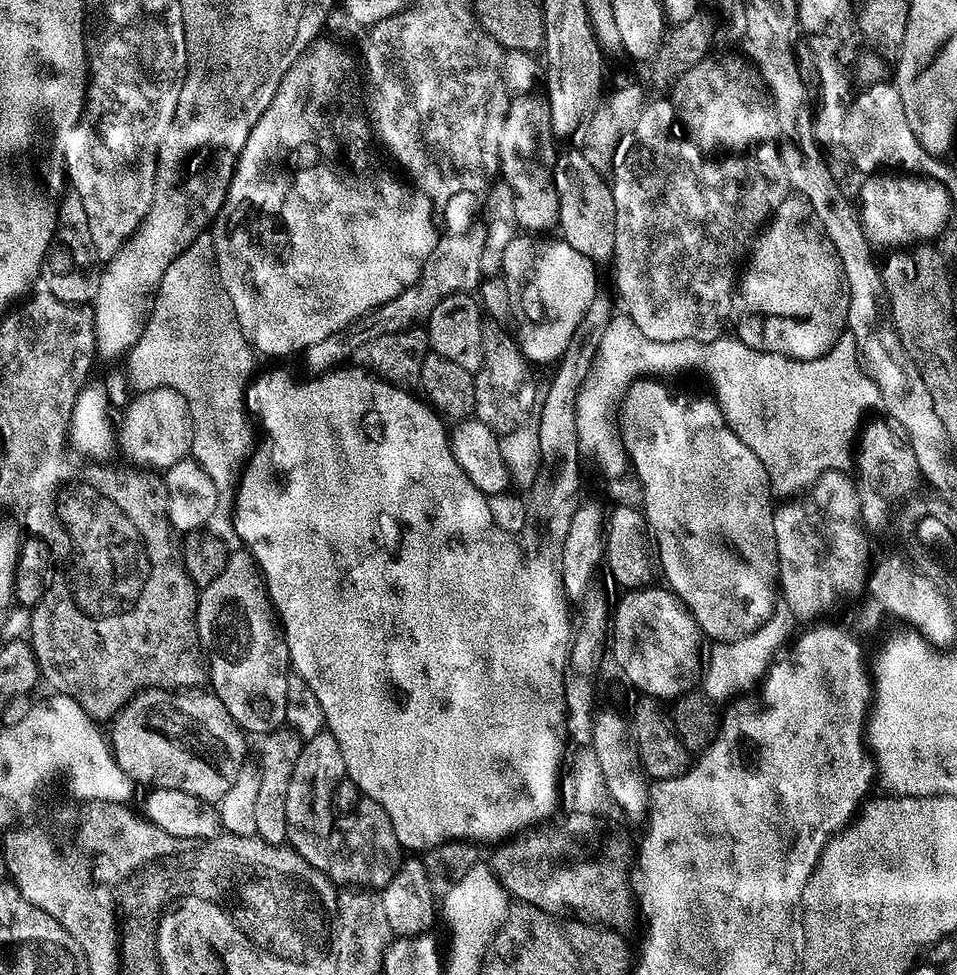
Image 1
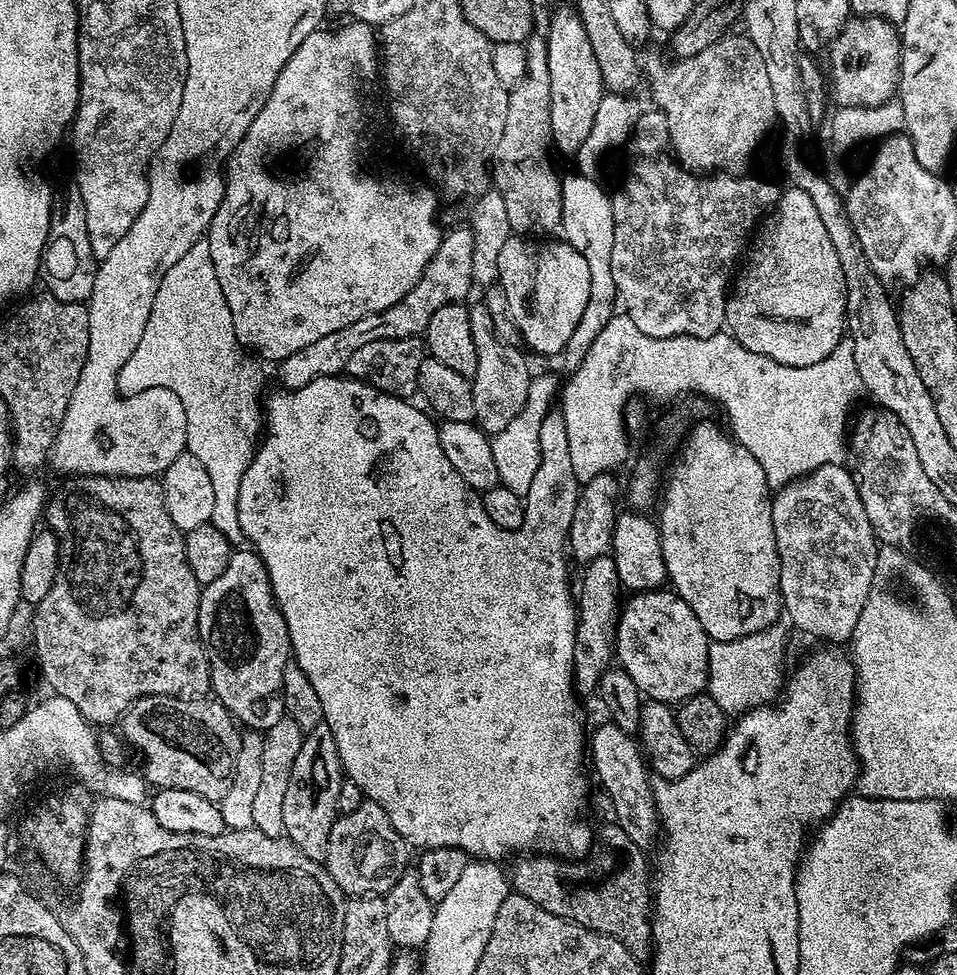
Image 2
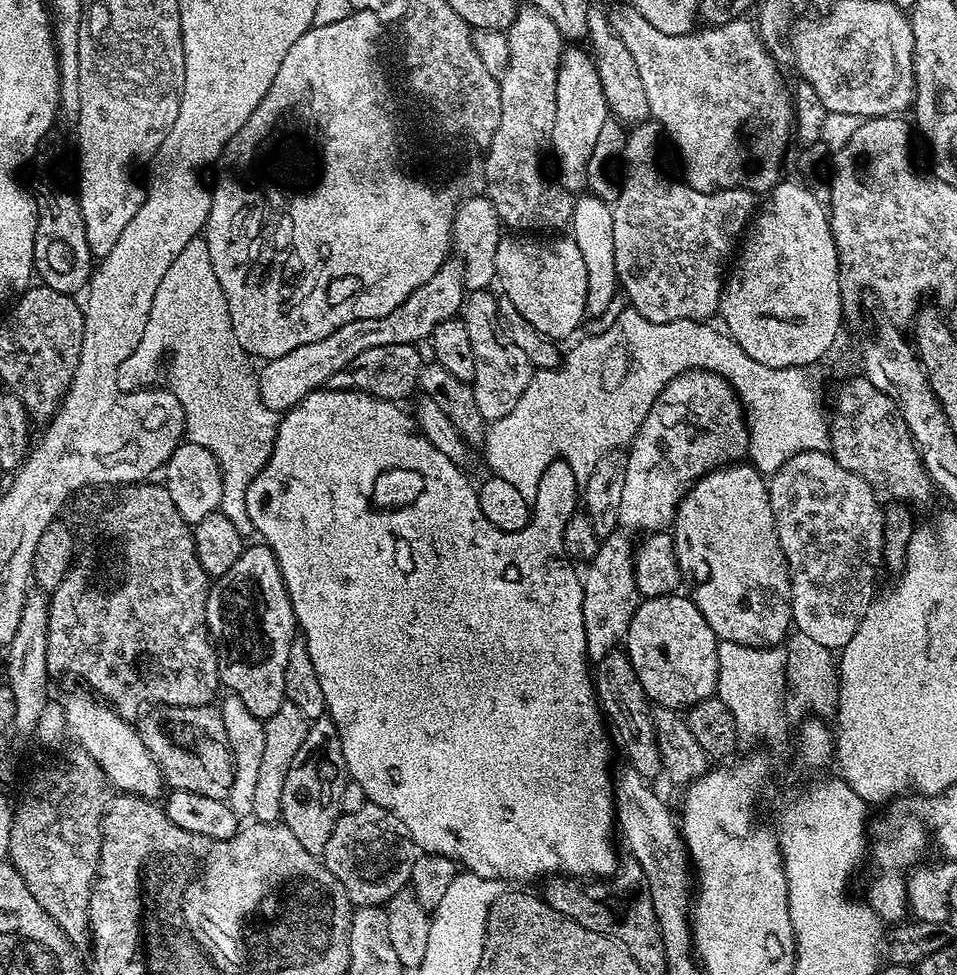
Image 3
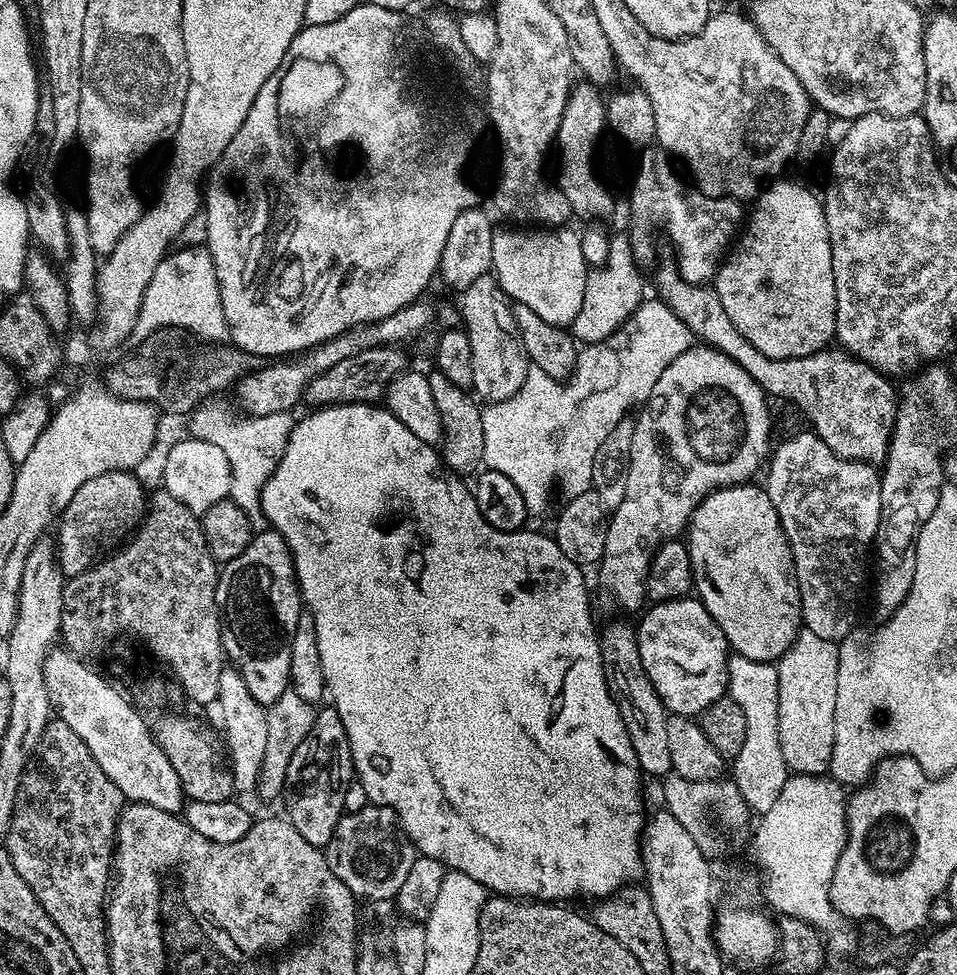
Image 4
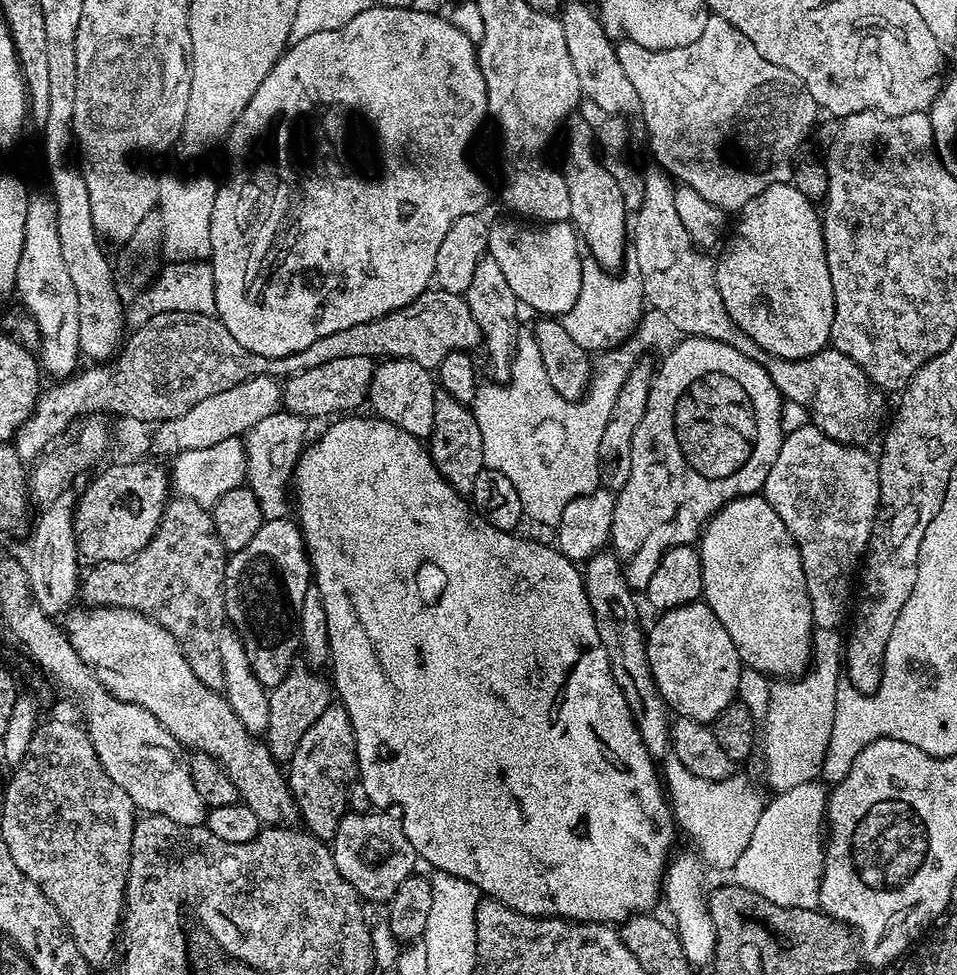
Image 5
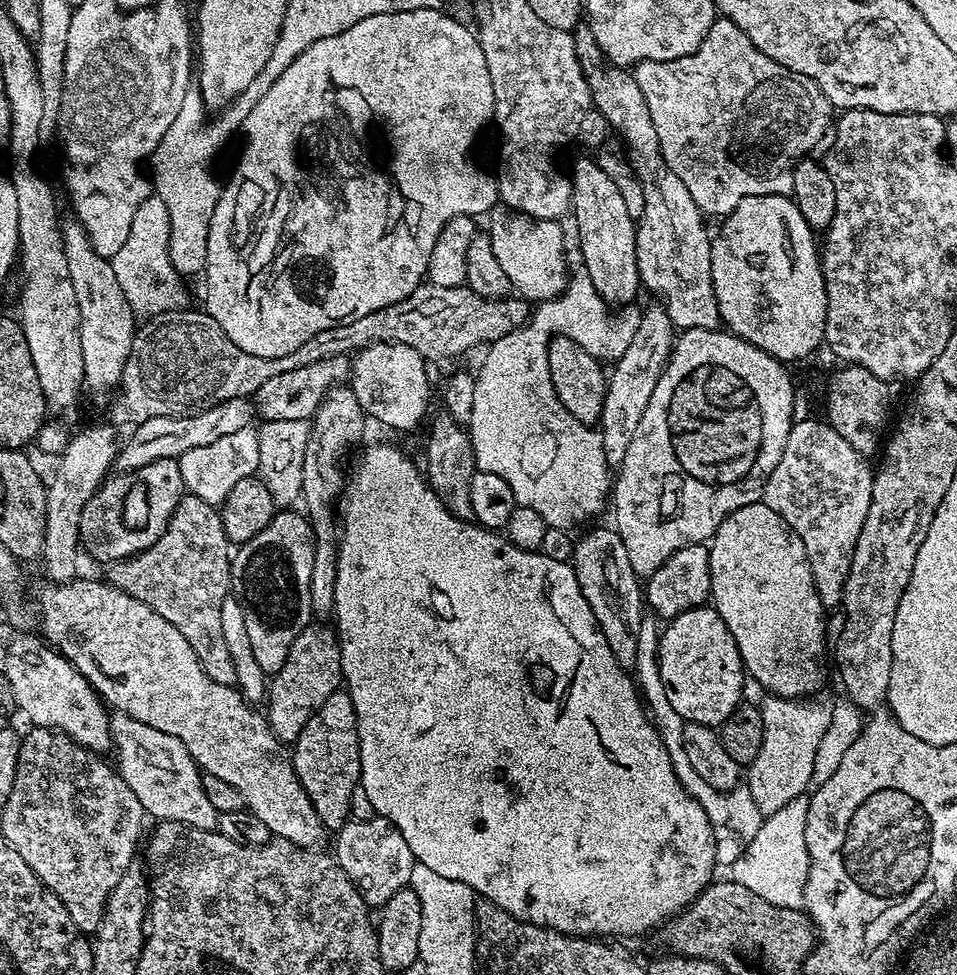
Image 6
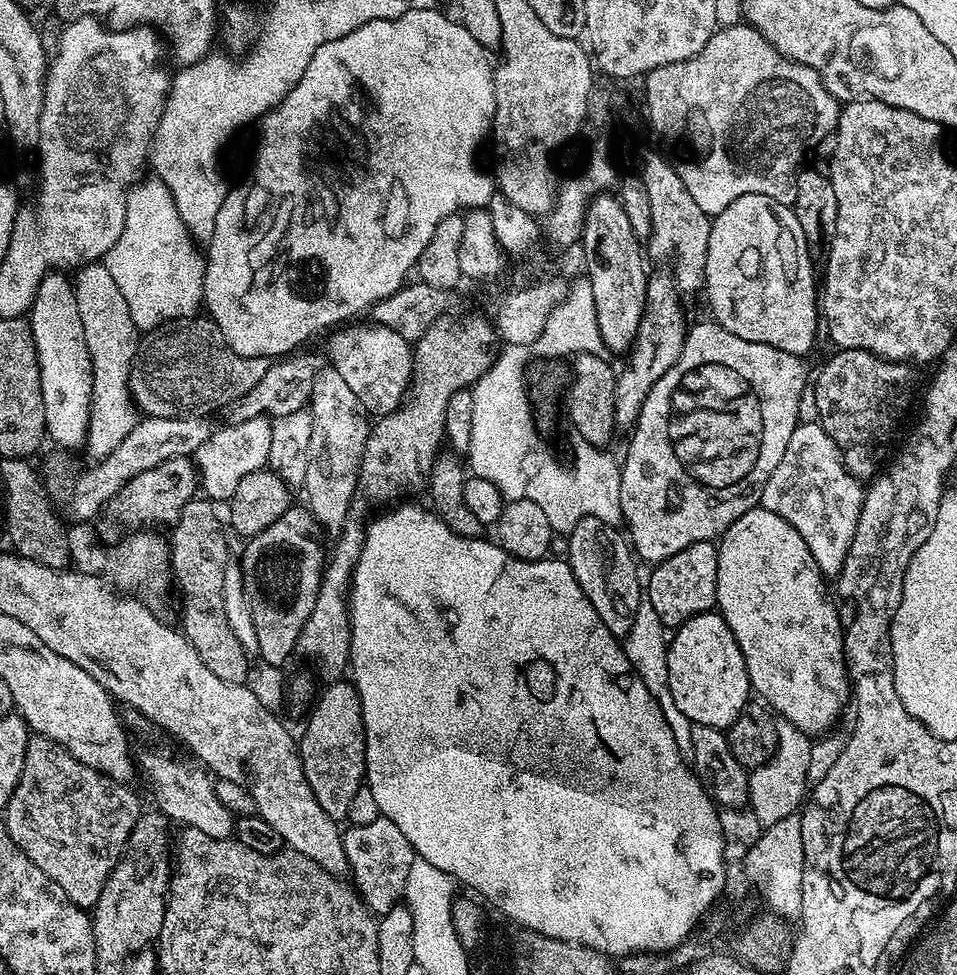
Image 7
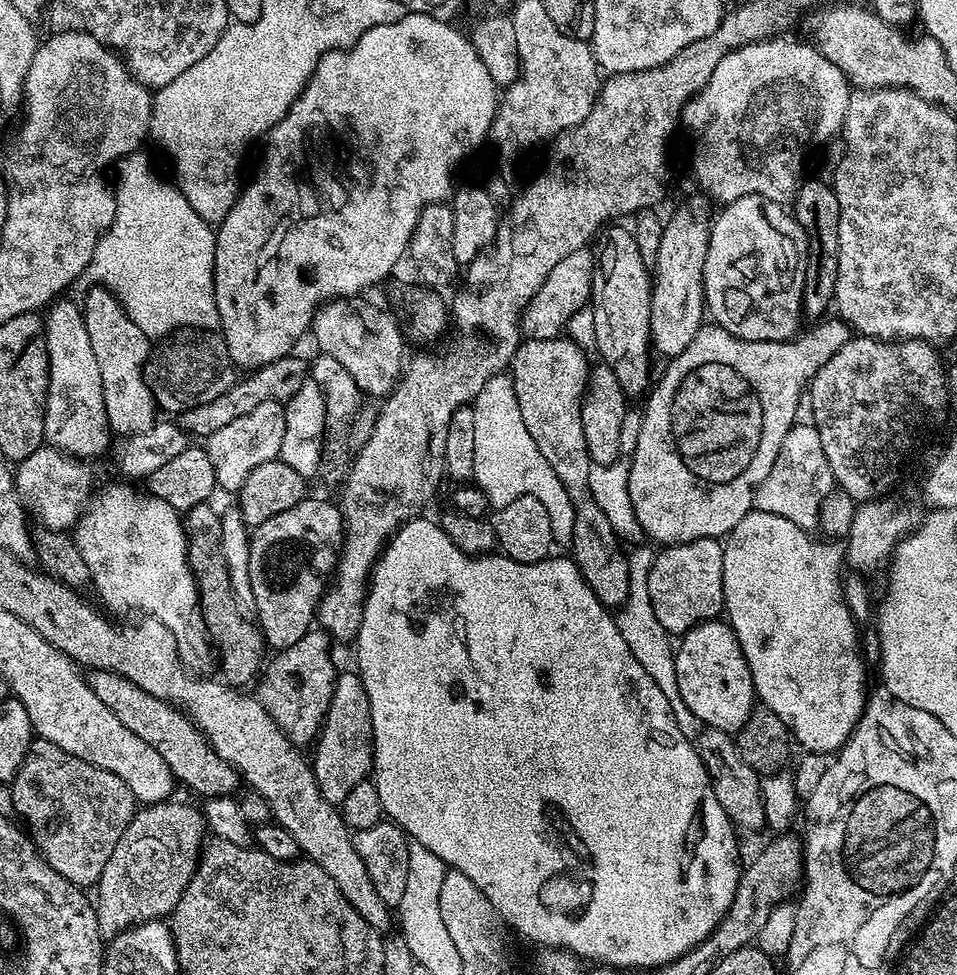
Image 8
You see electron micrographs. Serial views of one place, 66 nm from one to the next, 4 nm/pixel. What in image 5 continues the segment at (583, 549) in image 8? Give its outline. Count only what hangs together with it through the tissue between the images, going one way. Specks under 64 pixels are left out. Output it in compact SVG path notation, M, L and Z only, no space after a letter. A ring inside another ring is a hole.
M601 550L591 556L585 563L582 575L595 618L595 628L602 646L606 648L611 673L626 696L636 725L639 726L639 733L642 734L643 744L653 759L665 759L671 751L670 712L650 670L647 633L639 622L637 595L629 586L623 564L613 551Z

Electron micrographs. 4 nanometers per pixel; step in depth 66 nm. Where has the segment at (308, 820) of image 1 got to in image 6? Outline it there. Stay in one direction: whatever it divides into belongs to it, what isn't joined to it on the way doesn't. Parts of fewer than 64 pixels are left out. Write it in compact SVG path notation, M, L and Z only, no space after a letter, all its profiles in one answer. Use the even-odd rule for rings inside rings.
M347 691L330 694L322 702L314 718L302 726L290 755L310 802L314 802L314 810L318 810L318 818L322 818L329 833L339 832L352 815L351 794L360 782L360 735L354 702Z

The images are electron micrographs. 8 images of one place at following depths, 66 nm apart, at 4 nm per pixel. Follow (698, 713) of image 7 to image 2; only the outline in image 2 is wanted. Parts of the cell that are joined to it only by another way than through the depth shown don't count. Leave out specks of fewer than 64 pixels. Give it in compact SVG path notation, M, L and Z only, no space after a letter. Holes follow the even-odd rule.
M675 591L641 592L629 595L621 609L615 659L648 700L676 706L707 689L709 643L702 622Z

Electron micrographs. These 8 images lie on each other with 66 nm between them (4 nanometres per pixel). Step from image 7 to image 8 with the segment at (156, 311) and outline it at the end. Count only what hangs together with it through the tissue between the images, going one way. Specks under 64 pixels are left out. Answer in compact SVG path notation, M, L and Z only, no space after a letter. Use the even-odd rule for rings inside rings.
M144 150L131 152L130 155L119 165L118 173L120 177L115 177L114 191L116 193L116 209L114 210L114 222L108 227L107 232L100 236L100 241L94 246L94 254L92 260L88 264L86 273L87 279L92 279L93 285L107 288L116 296L116 301L120 303L126 315L134 322L134 326L138 326L138 330L142 330L142 334L146 334L150 338L163 338L180 328L203 328L205 330L216 330L220 327L220 315L218 314L218 306L214 298L214 254L216 253L216 234L213 225L207 220L203 220L194 210L194 206L190 206L190 202L186 202L186 198L180 193L180 189L176 187L171 179L163 180L158 173L152 169L152 164L148 161L148 156Z

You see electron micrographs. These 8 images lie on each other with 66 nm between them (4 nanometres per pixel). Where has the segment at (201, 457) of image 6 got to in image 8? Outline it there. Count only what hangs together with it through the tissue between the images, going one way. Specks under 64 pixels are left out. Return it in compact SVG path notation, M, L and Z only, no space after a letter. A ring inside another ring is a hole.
M267 400L262 406L254 406L250 414L242 414L242 418L234 418L222 430L214 430L206 438L206 451L214 466L214 478L221 489L232 494L239 493L242 482L254 466L262 466L262 462L270 462L277 459L282 446L282 434L286 428L284 421L285 405L278 400Z

